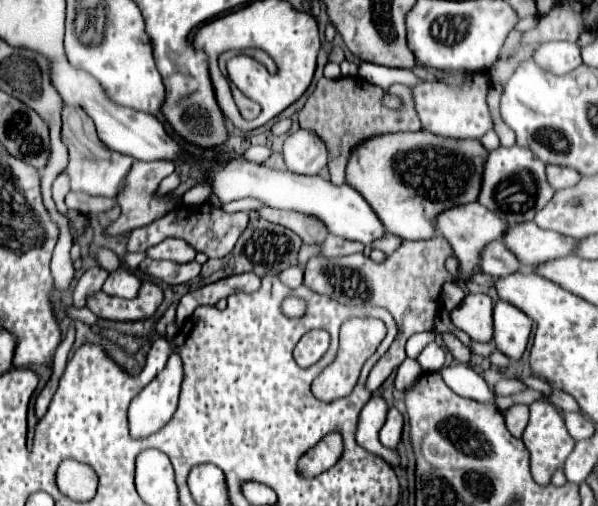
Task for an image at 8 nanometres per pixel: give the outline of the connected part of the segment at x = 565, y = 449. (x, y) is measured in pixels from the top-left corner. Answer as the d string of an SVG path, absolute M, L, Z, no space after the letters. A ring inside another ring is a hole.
M539 400L539 402L531 404L529 424L527 424L521 440L525 442L525 446L531 454L533 480L541 486L547 486L551 482L553 472L563 466L563 456L569 456L569 452L573 452L573 448L575 448L575 438L571 438L571 434L567 432L567 426L565 426L561 414L557 412L557 408L547 400Z

